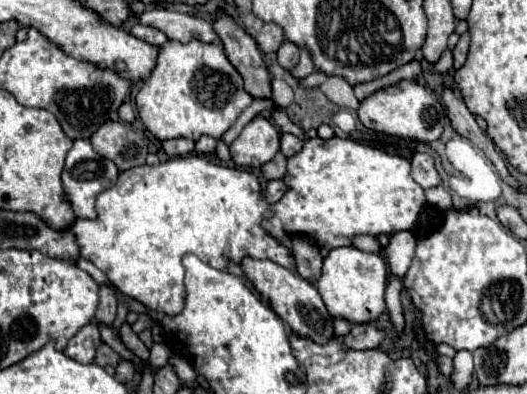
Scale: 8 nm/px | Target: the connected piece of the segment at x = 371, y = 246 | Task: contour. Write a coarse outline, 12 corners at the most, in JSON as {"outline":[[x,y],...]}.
{"outline":[[355,235],[351,245],[379,253],[381,245],[371,235]]}

